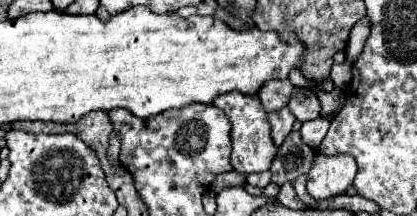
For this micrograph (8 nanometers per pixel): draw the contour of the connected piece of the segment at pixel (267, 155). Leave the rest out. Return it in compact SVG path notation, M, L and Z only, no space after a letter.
M224 93L218 95L212 105L222 109L232 123L232 167L244 175L268 171L278 149L270 137L270 123L266 119L266 111L262 109L260 99L256 95Z

